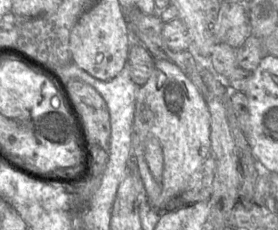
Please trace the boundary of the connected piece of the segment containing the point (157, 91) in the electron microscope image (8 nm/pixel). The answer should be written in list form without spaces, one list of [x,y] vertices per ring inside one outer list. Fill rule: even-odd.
[[[155,60],[154,71],[136,92],[132,155],[134,153],[148,201],[158,213],[165,211],[166,204],[188,188],[198,169],[211,156],[210,123],[207,102],[194,83],[175,64],[166,60]]]

